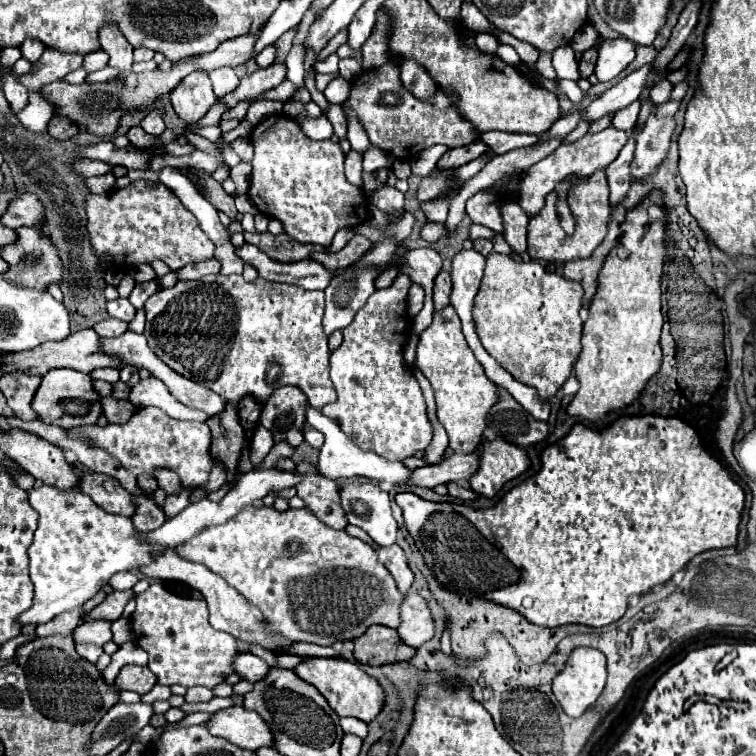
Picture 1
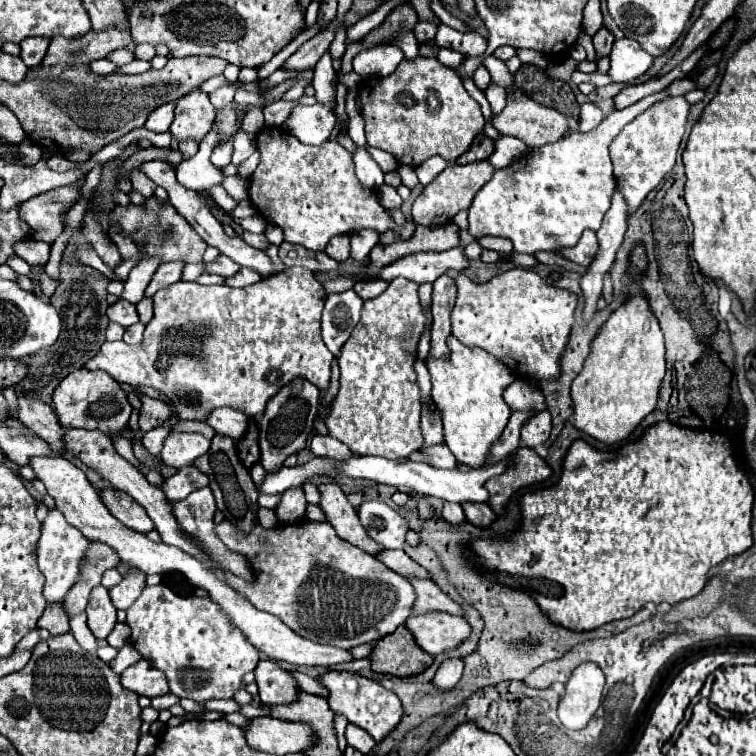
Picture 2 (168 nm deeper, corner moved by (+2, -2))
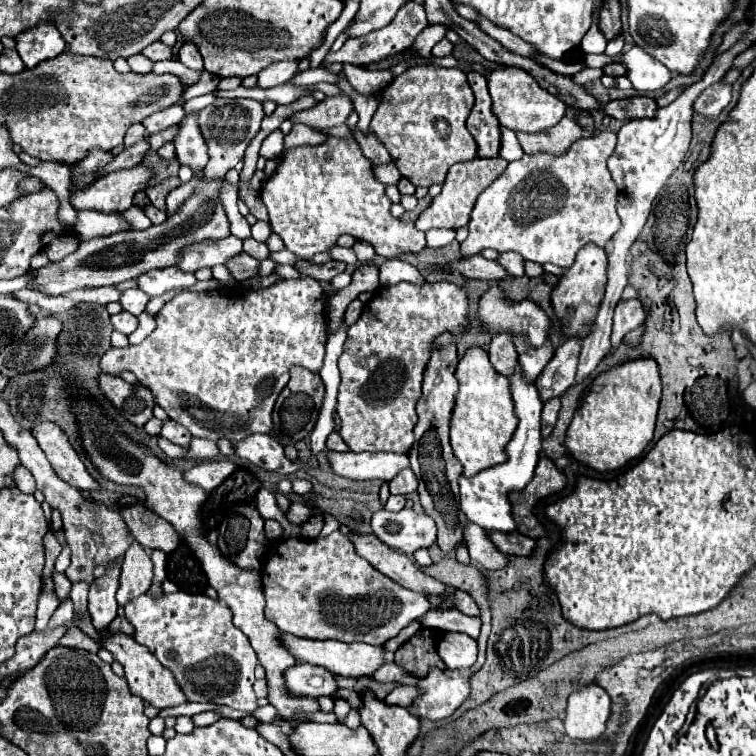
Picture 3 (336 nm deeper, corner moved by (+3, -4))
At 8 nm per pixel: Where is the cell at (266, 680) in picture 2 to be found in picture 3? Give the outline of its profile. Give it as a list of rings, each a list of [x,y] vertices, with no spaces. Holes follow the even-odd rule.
[[[297,663],[285,669],[283,681],[285,681],[289,697],[317,699],[321,695],[331,695],[337,689],[333,681],[333,673],[315,665],[305,665],[305,663]]]

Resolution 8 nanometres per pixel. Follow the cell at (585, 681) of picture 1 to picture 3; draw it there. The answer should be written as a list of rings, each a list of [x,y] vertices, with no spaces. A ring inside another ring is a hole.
[[[589,683],[581,689],[575,689],[567,701],[567,715],[565,715],[565,733],[571,739],[591,741],[603,735],[605,721],[609,717],[609,695],[607,691],[597,685]]]

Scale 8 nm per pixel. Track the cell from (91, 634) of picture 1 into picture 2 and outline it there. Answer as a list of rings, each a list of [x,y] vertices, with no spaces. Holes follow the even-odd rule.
[[[98,585],[92,589],[86,613],[88,613],[88,627],[92,629],[94,637],[106,639],[116,625],[116,607],[112,605],[106,587]]]

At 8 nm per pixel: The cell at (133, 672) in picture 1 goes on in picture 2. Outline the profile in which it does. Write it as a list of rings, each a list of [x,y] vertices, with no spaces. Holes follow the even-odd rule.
[[[140,659],[122,673],[122,685],[146,697],[158,697],[170,693],[166,675],[162,675],[162,671],[152,667],[146,659]]]

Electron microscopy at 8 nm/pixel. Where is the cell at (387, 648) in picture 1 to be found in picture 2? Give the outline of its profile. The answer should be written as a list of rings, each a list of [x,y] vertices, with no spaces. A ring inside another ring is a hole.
[[[404,625],[392,635],[378,639],[370,659],[372,671],[396,677],[418,675],[434,663],[434,657],[414,643],[414,635],[410,635],[410,629]]]

